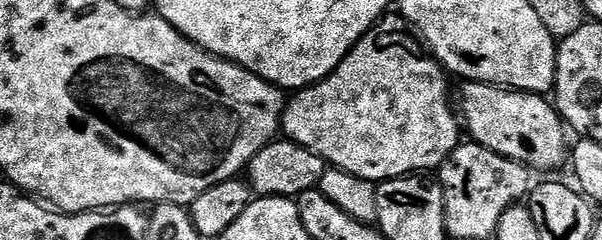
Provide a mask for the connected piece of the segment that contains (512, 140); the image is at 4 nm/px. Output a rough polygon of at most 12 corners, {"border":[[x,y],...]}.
{"border":[[464,82],[474,142],[532,172],[569,159],[542,94]]}

